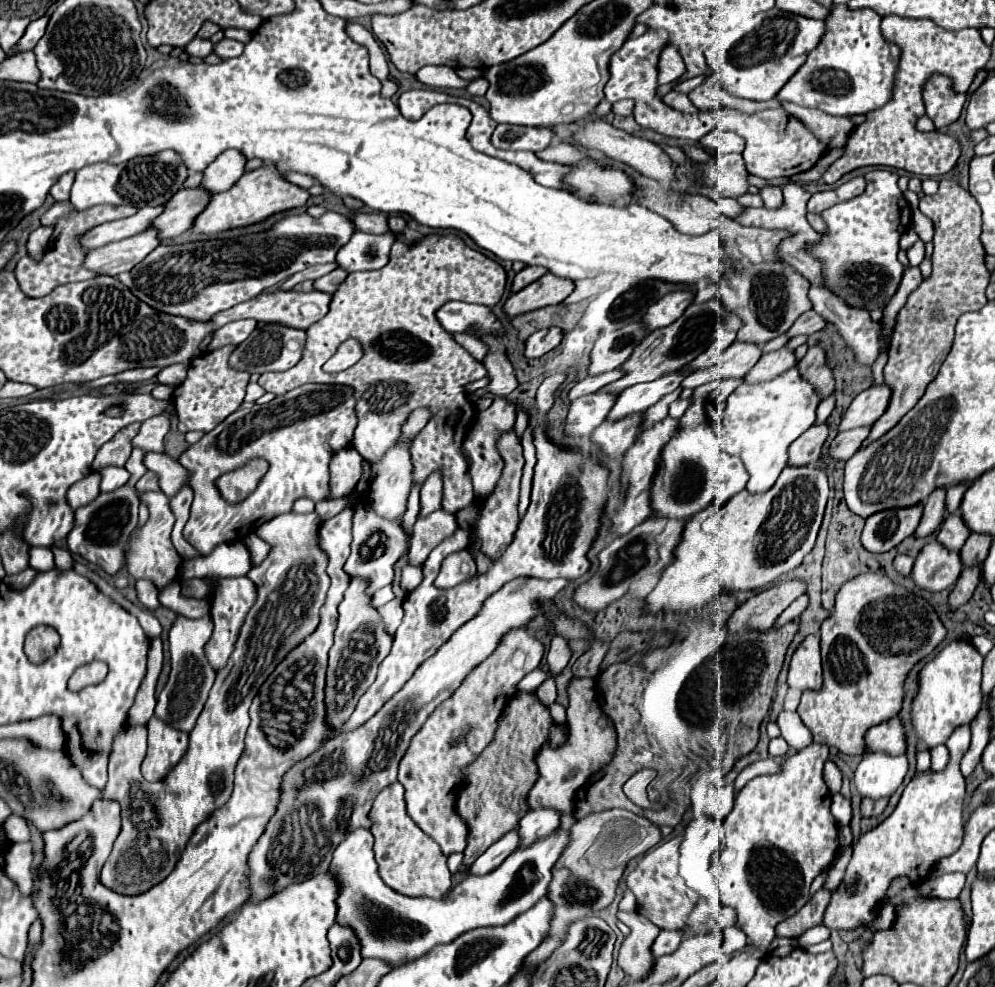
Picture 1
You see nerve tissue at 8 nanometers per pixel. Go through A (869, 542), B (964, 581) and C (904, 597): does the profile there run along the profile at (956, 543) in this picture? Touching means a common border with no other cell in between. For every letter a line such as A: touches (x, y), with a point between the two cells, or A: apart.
A: apart
B: apart
C: apart

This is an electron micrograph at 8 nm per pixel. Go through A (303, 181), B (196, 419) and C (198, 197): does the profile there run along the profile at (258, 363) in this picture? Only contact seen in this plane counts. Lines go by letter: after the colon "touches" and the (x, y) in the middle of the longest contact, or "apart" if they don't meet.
A: apart
B: touches (234, 367)
C: apart

